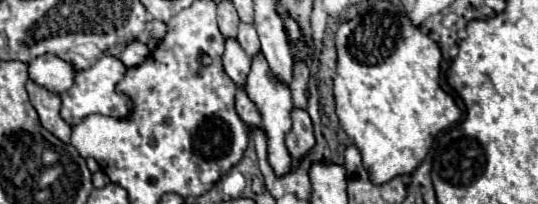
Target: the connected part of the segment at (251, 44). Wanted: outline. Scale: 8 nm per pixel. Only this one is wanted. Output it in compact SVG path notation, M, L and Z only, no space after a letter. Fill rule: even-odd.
M242 24L238 26L238 42L240 46L246 50L246 54L250 54L250 58L254 58L256 54L260 54L260 46L258 46L258 34L256 34L256 28L250 26L250 24Z

